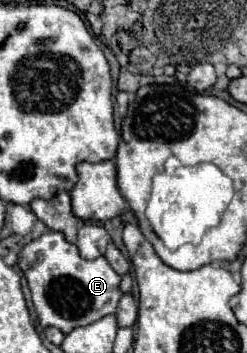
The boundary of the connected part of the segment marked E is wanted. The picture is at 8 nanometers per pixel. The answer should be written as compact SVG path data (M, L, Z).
M46 232L40 238L32 240L18 254L18 266L24 272L32 302L38 314L38 322L48 328L54 326L64 334L70 334L78 326L88 326L108 314L116 312L120 292L120 276L110 268L104 256L96 260L84 260L78 254L78 248L60 232Z

